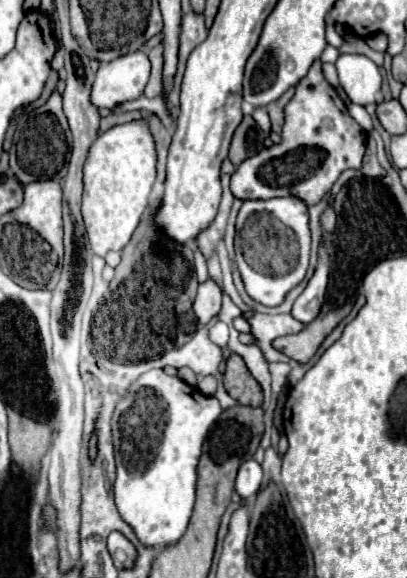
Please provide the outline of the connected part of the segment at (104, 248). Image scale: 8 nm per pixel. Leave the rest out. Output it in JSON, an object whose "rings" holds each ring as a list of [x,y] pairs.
{"rings":[[[130,121],[110,127],[90,147],[84,163],[82,217],[96,255],[122,251],[130,241],[148,205],[148,195],[156,179],[156,145],[148,121]]]}

